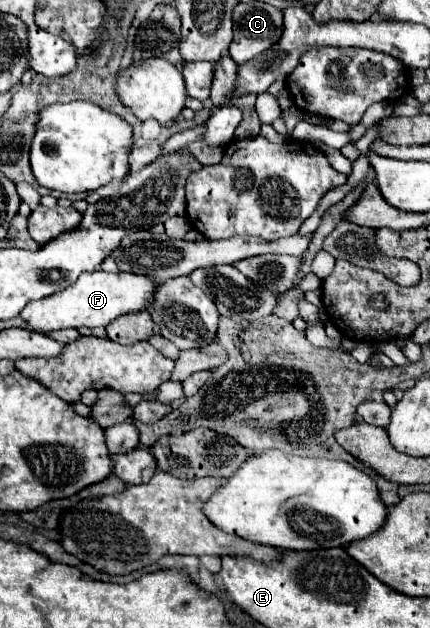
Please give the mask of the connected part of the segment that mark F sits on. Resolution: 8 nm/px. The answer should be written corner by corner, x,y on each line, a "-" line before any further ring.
106,271
82,273
78,281
66,287
64,291
48,295
44,299
30,301
22,309
20,317
26,321
26,325
32,331
40,331
40,333
50,333
66,327
74,327
74,329
100,327
100,325
108,325
120,315
146,309
146,305
152,299
154,285
156,283
152,279
136,273
106,273

